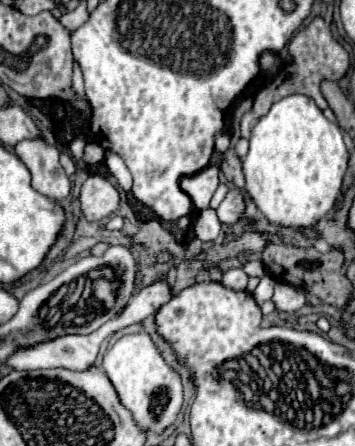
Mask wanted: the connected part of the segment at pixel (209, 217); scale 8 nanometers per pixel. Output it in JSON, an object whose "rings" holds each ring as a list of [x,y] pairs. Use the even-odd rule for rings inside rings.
{"rings":[[[206,208],[200,212],[200,216],[196,220],[196,238],[202,242],[214,242],[220,234],[220,228],[222,228],[222,224],[220,224],[216,212]]]}

